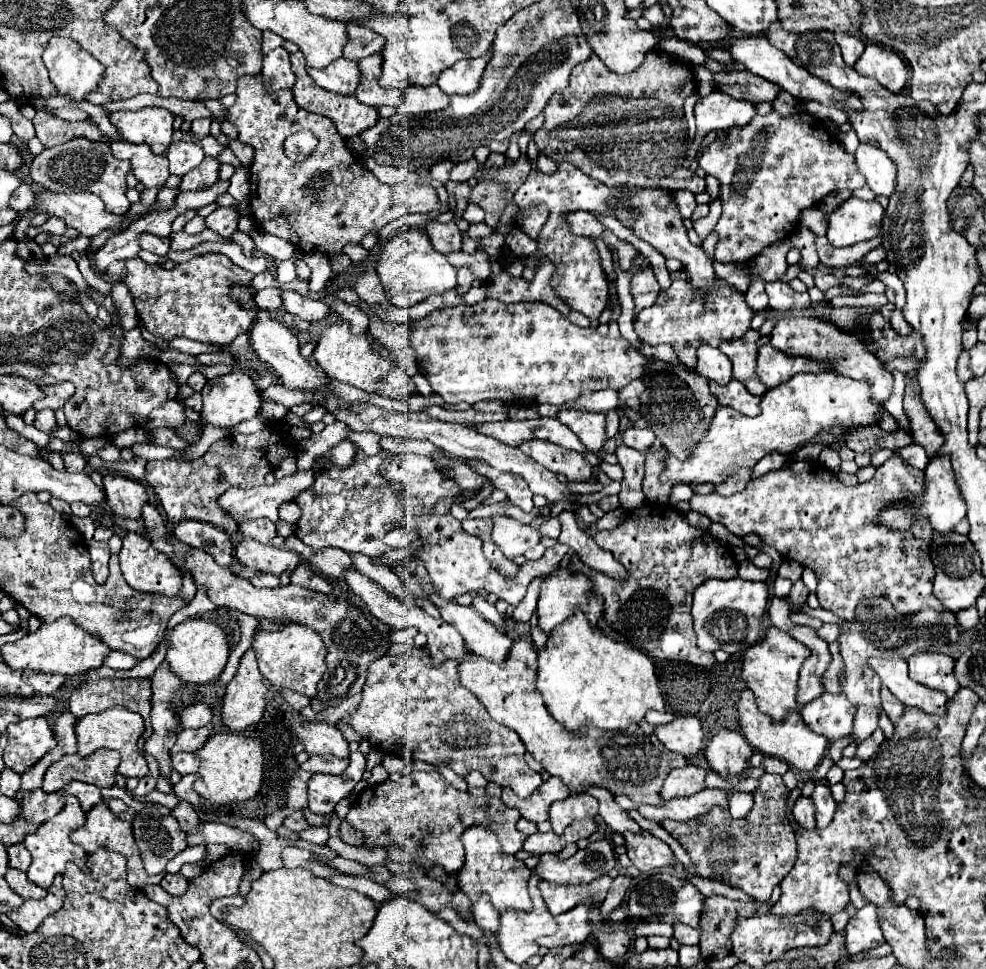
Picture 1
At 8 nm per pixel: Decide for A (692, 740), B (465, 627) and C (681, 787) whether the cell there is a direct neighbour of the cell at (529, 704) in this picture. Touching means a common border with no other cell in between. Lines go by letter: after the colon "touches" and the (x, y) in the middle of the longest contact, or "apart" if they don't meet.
A: touches (670, 750)
B: touches (491, 660)
C: touches (667, 776)

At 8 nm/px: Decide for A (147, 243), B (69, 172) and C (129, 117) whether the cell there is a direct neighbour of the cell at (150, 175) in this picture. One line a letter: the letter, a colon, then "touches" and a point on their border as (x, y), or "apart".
A: apart
B: touches (117, 158)
C: touches (144, 144)

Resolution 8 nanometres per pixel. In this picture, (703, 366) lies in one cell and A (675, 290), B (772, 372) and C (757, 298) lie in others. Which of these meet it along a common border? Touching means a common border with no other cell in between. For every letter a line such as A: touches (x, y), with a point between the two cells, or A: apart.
A: touches (699, 348)
B: apart
C: apart

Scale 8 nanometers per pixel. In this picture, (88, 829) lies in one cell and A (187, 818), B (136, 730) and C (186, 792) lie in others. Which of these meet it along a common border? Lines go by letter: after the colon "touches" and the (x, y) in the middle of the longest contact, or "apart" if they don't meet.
A: apart
B: apart
C: apart

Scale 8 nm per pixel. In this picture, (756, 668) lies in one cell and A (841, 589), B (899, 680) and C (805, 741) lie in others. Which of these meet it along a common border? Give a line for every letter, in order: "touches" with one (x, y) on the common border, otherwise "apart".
A: apart
B: apart
C: touches (765, 712)

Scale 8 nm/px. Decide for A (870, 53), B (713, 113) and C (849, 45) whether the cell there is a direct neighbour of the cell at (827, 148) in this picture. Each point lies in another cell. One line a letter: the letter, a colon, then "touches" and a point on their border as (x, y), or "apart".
A: apart
B: touches (742, 127)
C: apart

